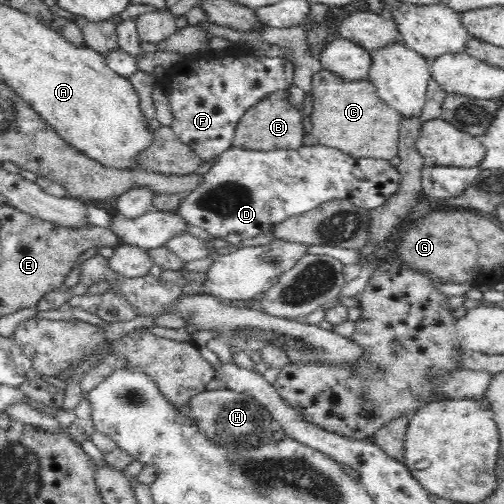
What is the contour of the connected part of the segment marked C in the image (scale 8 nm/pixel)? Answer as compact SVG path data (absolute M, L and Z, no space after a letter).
M324 68L314 73L312 81L313 111L310 118L312 136L321 145L338 148L354 157L374 157L375 159L390 160L399 153L401 114L390 108L376 92L376 87L370 79L346 80Z

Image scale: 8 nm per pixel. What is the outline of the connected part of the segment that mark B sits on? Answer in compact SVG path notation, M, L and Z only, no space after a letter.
M288 89L271 92L242 116L235 128L233 146L251 151L269 151L276 149L297 149L303 144L304 113L288 100Z

